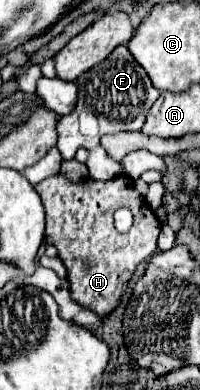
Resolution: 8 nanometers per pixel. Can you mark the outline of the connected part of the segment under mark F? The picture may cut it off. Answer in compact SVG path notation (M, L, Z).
M117 46L107 60L81 74L75 82L79 88L77 106L69 116L61 116L57 124L57 148L61 150L63 160L69 160L75 158L77 148L87 146L89 158L86 165L89 168L89 177L95 180L110 180L122 173L122 166L104 150L100 142L101 137L113 132L139 132L145 124L147 112L159 98L159 90L153 88L147 72L135 62L127 46Z

